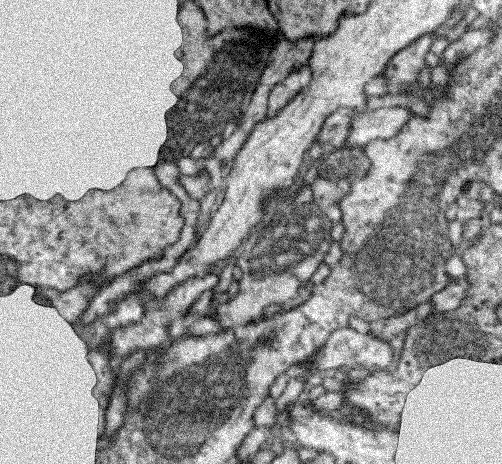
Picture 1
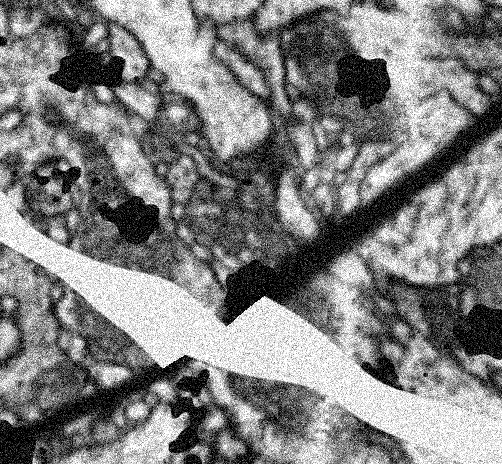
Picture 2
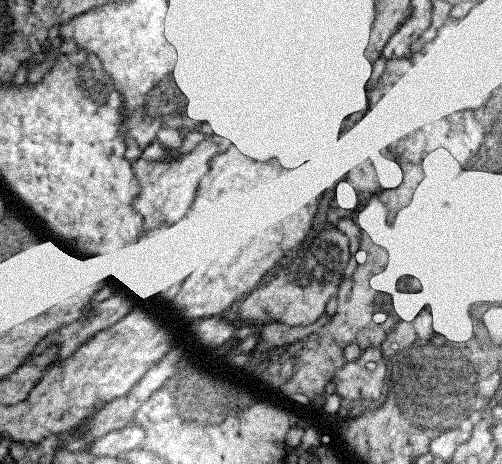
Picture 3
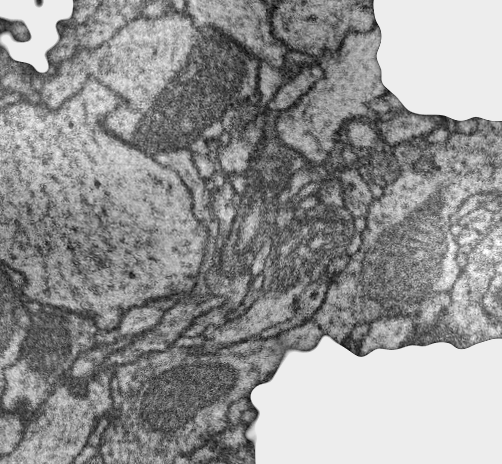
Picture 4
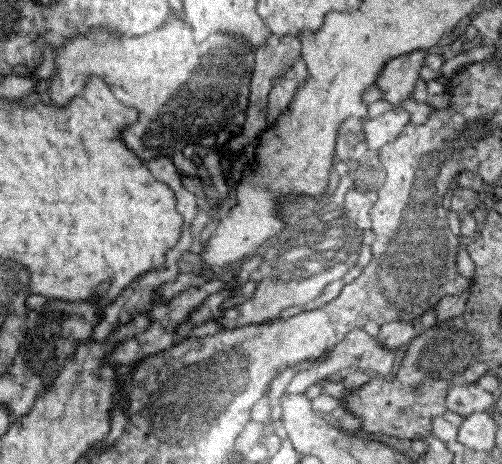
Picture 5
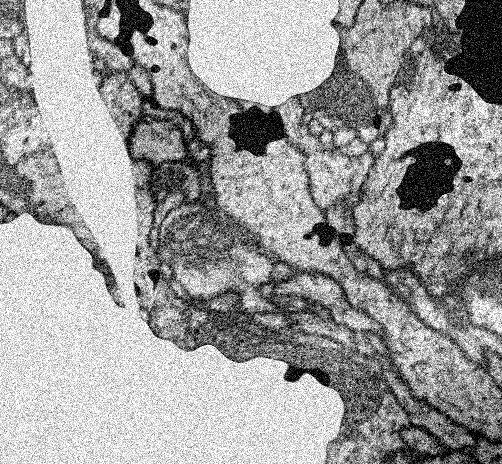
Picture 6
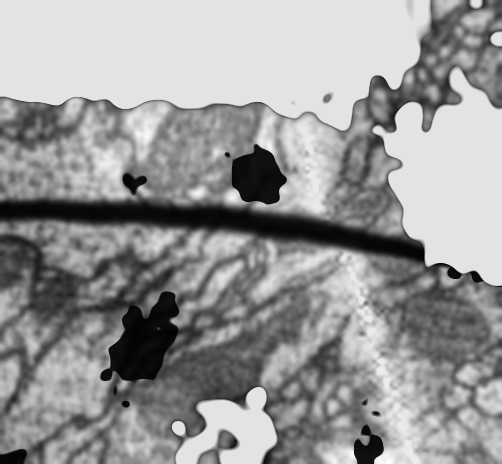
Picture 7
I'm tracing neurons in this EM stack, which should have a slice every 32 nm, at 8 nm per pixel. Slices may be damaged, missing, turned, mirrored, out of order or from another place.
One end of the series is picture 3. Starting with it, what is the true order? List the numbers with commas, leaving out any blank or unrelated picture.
3, 6, 7, 1, 5, 2, 4

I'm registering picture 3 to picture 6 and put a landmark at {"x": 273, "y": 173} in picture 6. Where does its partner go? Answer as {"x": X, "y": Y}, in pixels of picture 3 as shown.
{"x": 241, "y": 175}

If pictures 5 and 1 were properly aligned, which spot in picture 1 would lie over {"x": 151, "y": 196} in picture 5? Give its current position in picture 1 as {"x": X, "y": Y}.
{"x": 156, "y": 201}

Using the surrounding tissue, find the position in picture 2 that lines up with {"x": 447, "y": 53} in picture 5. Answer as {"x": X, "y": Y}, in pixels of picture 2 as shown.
{"x": 85, "y": 18}

